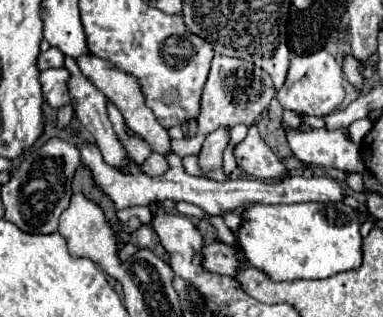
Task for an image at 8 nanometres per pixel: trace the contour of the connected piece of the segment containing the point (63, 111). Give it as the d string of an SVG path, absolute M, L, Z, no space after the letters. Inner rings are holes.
M71 105L61 107L59 113L57 113L57 127L59 127L59 129L67 129L71 117L73 117L73 107L71 107Z

